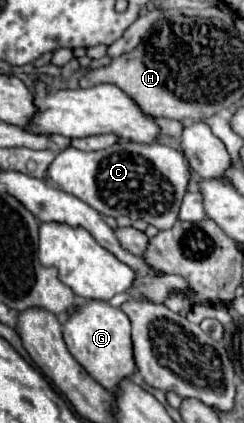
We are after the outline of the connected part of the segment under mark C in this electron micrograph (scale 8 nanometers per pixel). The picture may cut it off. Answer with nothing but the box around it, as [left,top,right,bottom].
[48,140,190,230]

